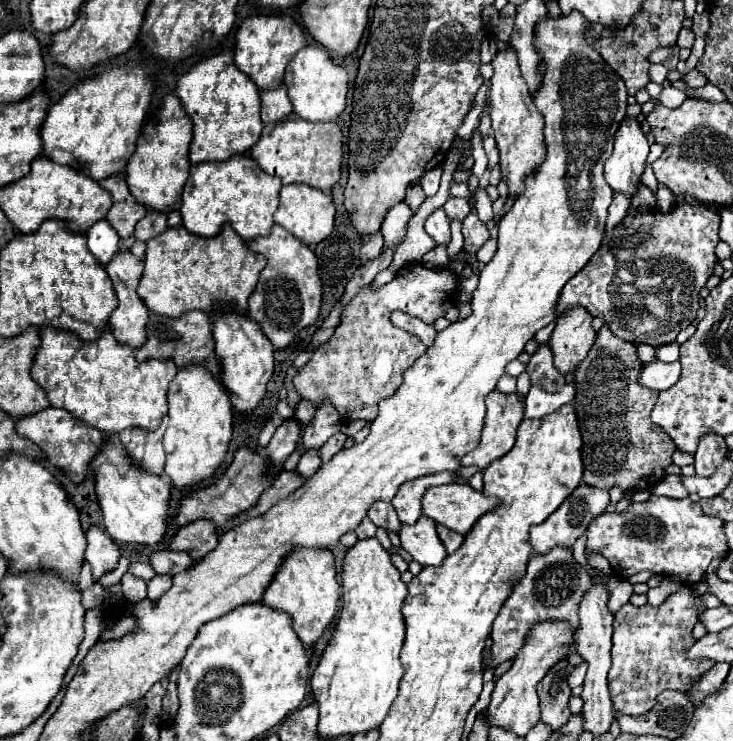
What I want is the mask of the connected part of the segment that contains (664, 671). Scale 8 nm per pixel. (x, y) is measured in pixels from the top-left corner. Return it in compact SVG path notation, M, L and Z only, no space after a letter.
M679 589L665 599L663 605L635 607L631 603L623 605L615 613L613 621L613 647L611 647L611 671L609 671L609 689L615 713L623 715L643 715L655 707L659 693L673 689L683 691L691 689L695 677L703 677L715 661L711 659L689 659L687 649L697 641L691 631L697 621L695 597L689 589Z

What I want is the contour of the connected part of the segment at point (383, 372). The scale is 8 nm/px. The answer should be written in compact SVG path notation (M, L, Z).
M423 265L405 267L391 283L379 289L361 289L347 303L333 337L315 349L311 361L295 375L293 385L297 393L315 407L329 399L343 421L373 421L377 417L377 403L395 395L395 389L403 383L403 373L427 351L417 335L391 323L391 313L403 311L419 317L423 323L435 323L439 317L445 317L449 307L457 305L457 293L459 281L451 271L435 271Z

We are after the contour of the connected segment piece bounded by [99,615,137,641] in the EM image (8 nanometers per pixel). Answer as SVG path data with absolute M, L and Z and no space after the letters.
M131 615L131 617L123 617L123 619L117 619L117 623L115 623L115 625L111 625L109 629L105 629L105 631L99 635L99 641L119 639L119 637L123 637L125 633L133 631L135 627L137 627L137 621L135 621L135 617L133 617L133 615Z

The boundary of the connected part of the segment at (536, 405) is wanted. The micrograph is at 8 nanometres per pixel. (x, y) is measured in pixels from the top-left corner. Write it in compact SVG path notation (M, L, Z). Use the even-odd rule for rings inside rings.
M567 383L557 393L545 393L539 385L531 385L531 391L525 399L525 417L543 417L547 413L557 411L561 405L574 400L576 390L573 384Z

